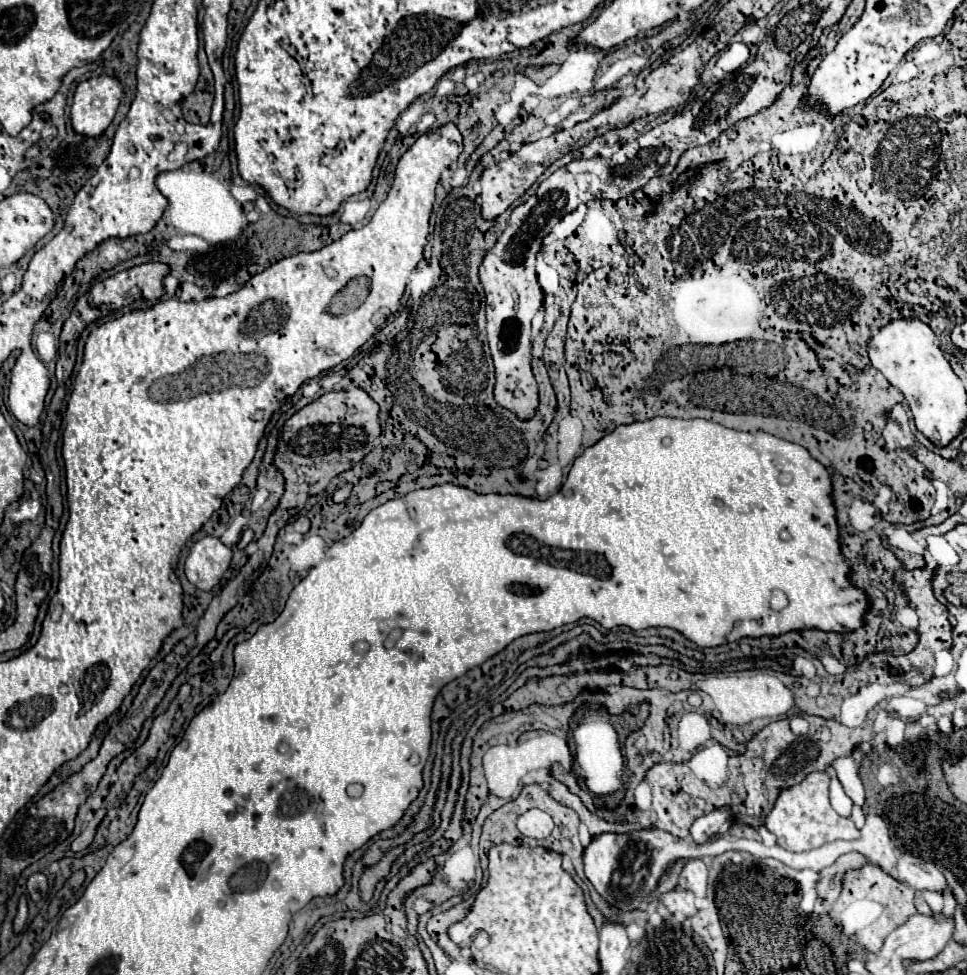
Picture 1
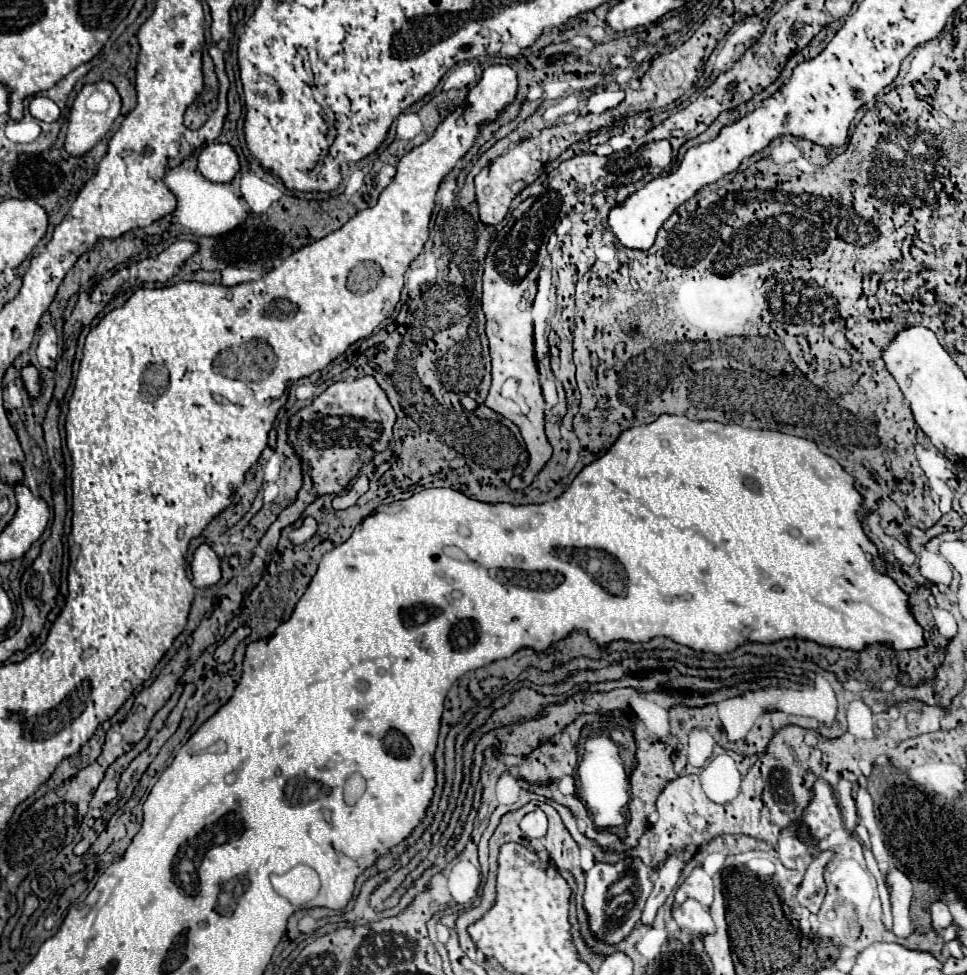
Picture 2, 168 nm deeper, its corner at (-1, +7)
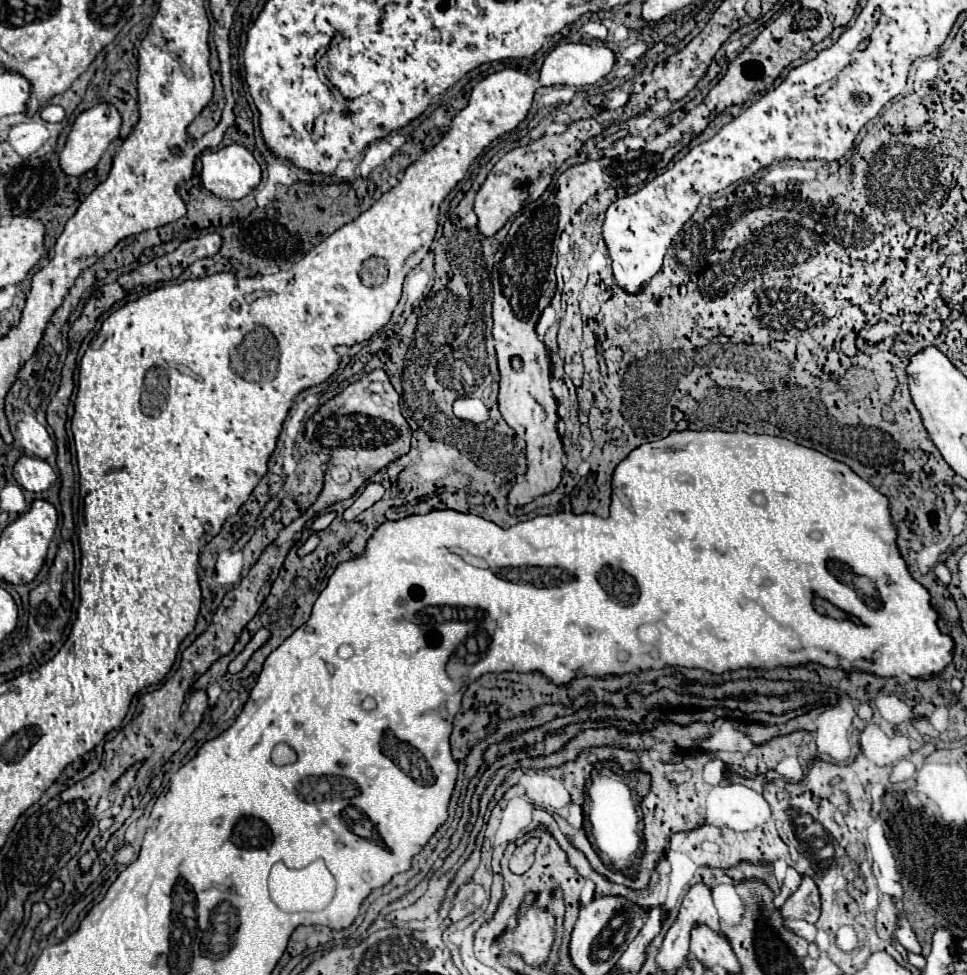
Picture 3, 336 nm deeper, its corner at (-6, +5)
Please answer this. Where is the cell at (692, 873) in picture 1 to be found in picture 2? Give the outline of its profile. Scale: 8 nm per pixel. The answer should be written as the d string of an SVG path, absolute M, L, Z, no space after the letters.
M696 866L676 888L676 904L682 904L684 898L696 898L704 906L712 904L712 878L704 872L702 866Z

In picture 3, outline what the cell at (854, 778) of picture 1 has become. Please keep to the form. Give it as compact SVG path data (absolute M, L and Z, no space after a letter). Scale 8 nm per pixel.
M901 920L901 922L899 922L899 928L897 928L895 938L897 938L897 942L899 942L899 944L901 944L901 946L903 946L907 952L921 954L921 944L917 942L915 932L911 930L911 926L909 926L905 920Z

